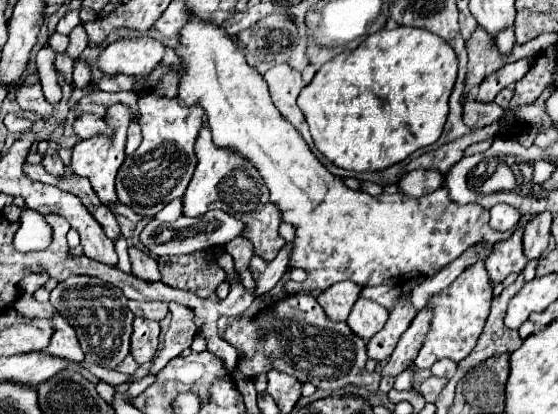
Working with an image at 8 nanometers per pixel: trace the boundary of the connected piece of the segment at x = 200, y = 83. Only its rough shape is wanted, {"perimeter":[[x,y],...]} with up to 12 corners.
{"perimeter":[[225,30],[179,36],[179,100],[297,228],[305,290],[398,287],[491,230],[443,186],[347,188]]}

